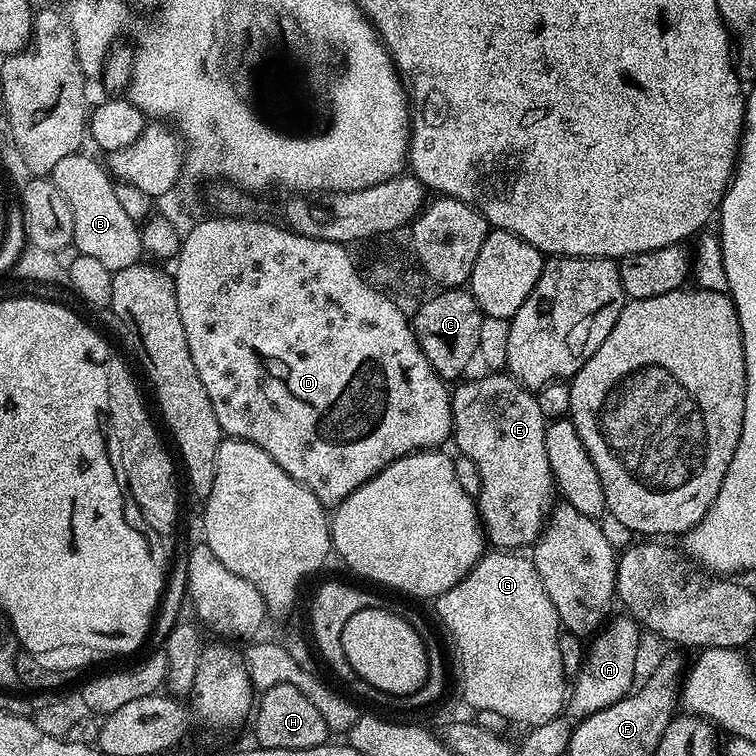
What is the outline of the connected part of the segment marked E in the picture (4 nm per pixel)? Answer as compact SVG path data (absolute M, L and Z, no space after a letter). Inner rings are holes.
M507 371L492 372L477 380L465 379L451 389L452 434L456 440L456 452L470 458L478 466L478 478L482 478L482 490L478 497L480 522L484 525L487 543L496 550L524 550L535 544L552 515L558 491L552 477L550 462L546 456L546 421L536 401L536 392L525 388Z

